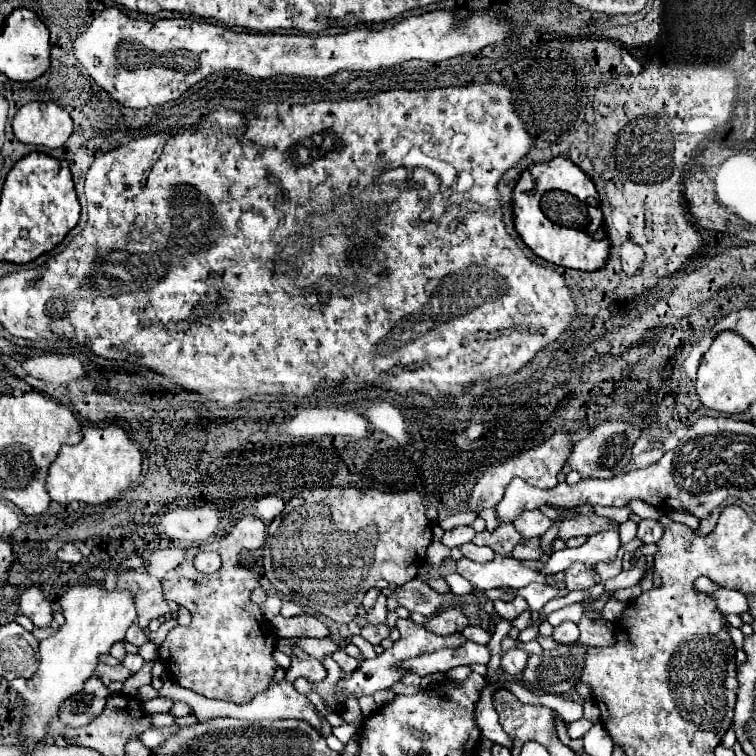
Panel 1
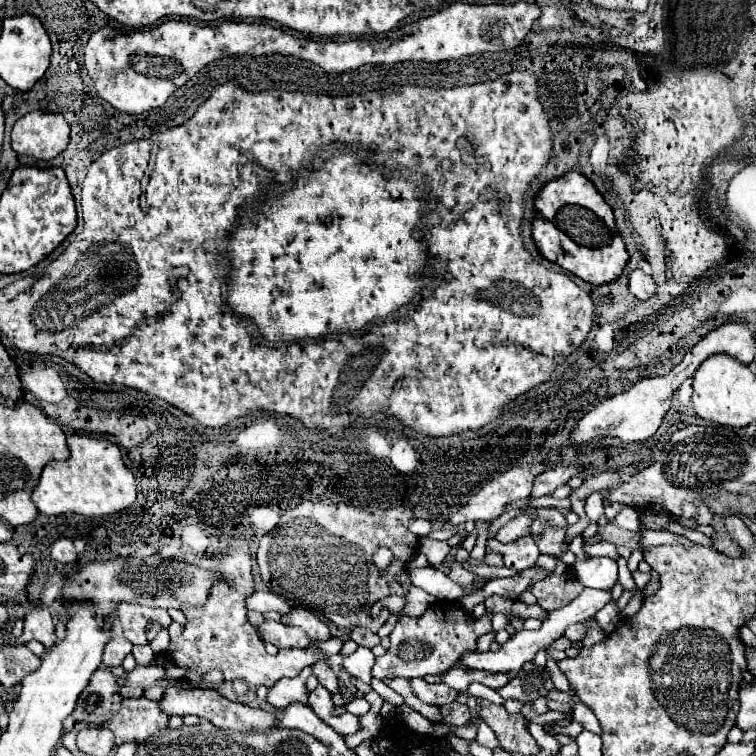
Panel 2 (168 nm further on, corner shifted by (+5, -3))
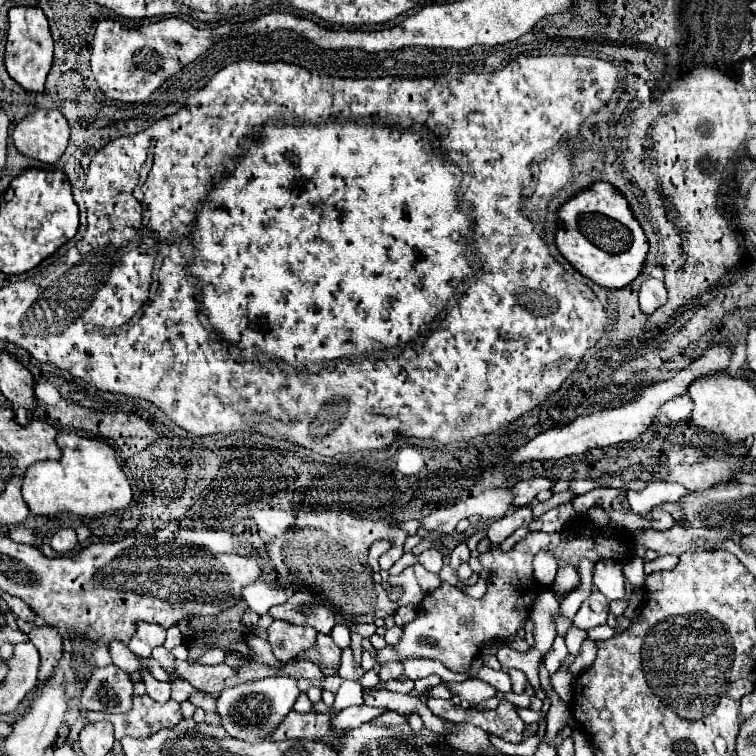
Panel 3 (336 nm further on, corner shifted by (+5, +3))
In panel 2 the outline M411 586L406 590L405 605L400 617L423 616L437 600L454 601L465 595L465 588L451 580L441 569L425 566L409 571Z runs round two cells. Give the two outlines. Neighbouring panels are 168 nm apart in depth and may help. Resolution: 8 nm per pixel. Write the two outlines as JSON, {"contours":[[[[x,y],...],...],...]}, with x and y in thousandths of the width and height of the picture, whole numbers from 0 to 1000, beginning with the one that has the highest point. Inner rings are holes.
{"contours":[[[[562,749],[541,755],[544,774],[553,775],[578,794],[601,795],[615,787],[615,778],[583,753]]],[[[544,774],[541,779],[537,780],[536,790],[536,800],[533,802],[533,807],[530,807],[529,816],[542,815],[542,816],[553,816],[560,815],[561,810],[566,807],[566,804],[571,804],[578,802],[578,792],[553,778],[553,775]]]]}

